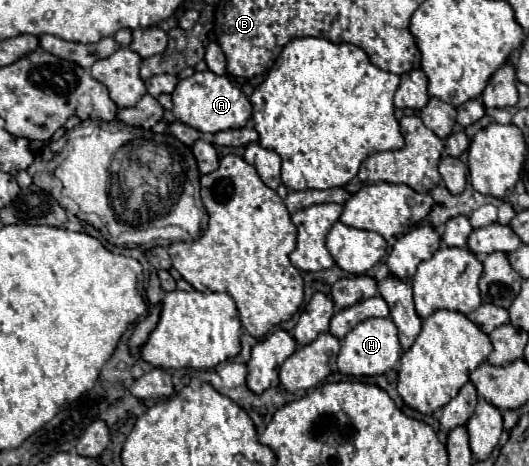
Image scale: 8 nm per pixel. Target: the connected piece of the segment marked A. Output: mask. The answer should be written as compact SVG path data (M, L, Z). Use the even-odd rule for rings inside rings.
M210 70L194 72L190 78L184 78L176 86L172 94L172 102L174 102L172 114L176 116L176 120L196 128L202 134L210 134L210 136L220 130L244 128L252 116L252 104L244 96L244 92L232 86L226 76L218 76Z

